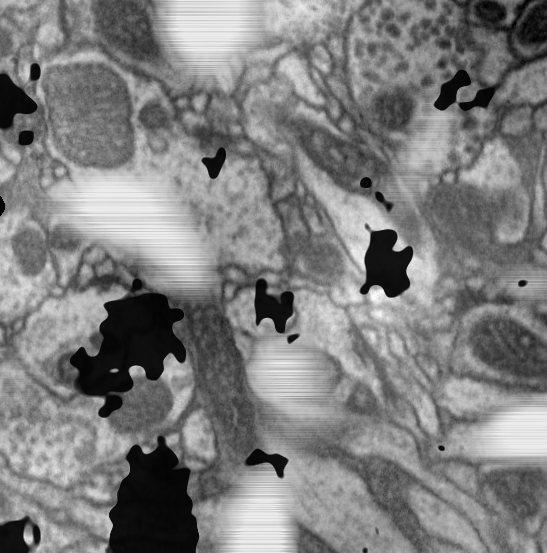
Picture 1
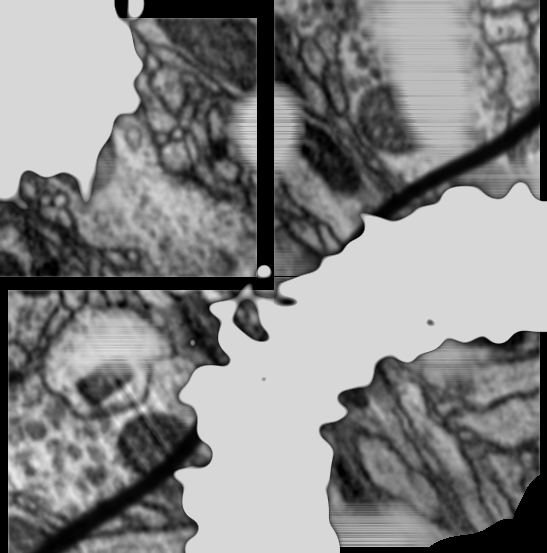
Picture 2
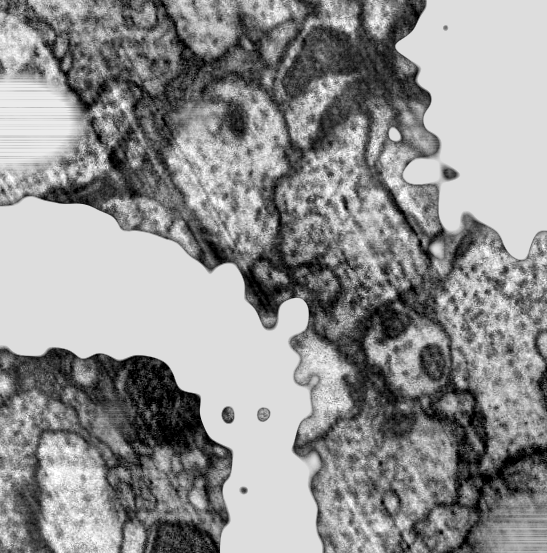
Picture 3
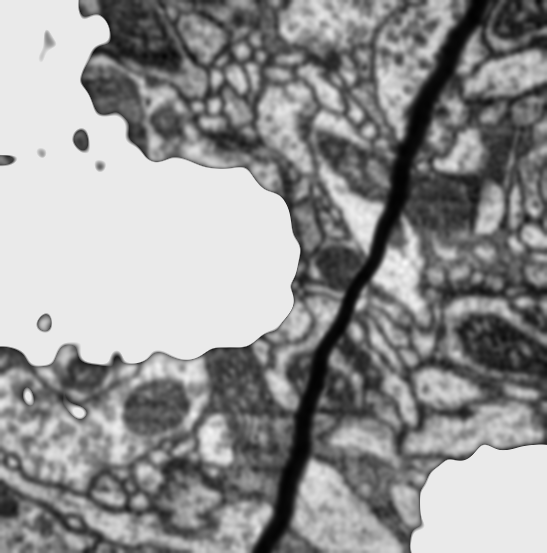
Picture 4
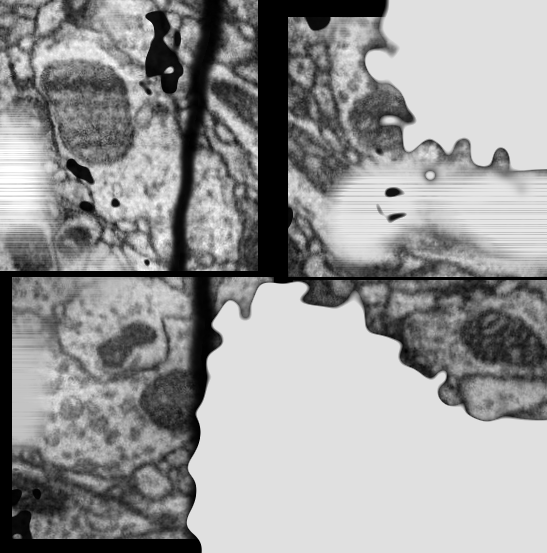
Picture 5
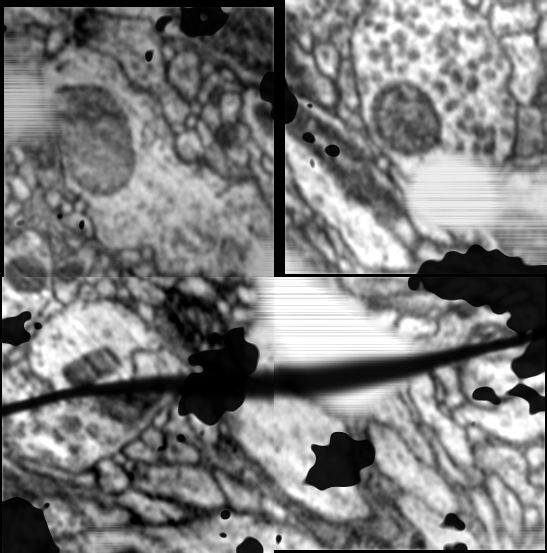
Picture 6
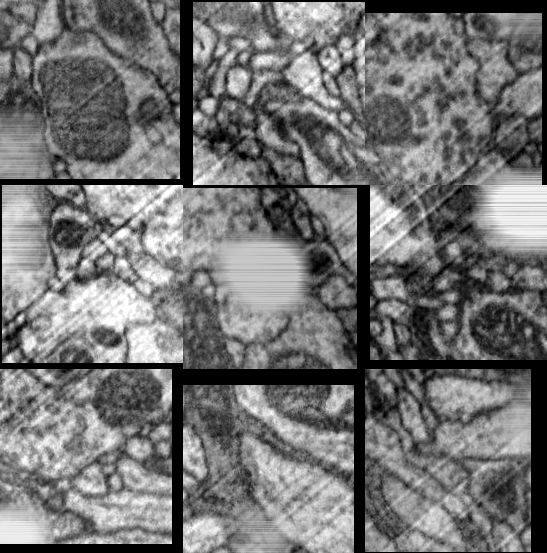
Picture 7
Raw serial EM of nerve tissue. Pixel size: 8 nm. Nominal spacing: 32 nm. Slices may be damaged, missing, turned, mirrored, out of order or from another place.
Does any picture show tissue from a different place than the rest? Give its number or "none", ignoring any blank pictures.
3

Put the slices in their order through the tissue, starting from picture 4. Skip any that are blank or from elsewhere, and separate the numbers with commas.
4, 1, 7, 5, 6, 2

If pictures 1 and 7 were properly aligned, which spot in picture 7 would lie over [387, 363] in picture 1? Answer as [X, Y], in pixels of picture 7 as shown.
[391, 354]

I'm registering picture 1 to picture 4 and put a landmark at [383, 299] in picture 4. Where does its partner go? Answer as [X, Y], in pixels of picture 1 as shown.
[402, 306]

